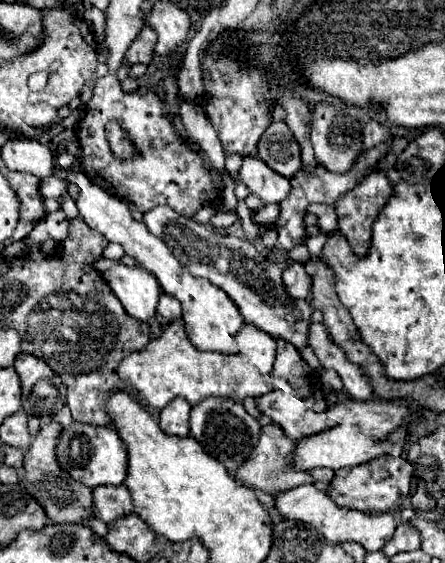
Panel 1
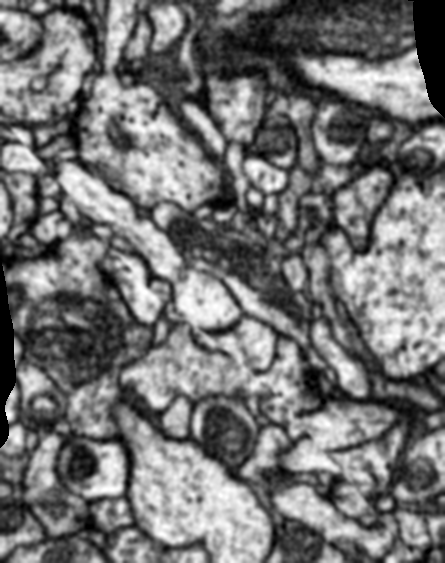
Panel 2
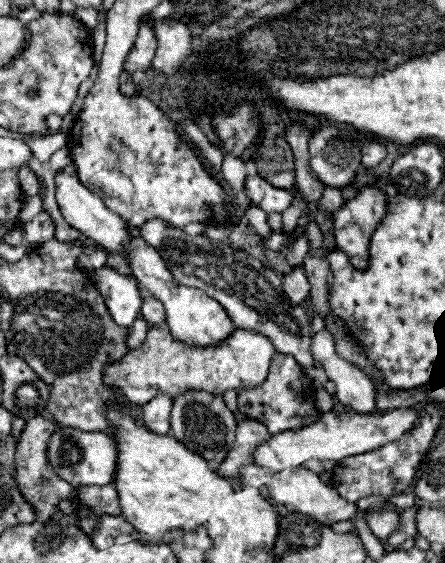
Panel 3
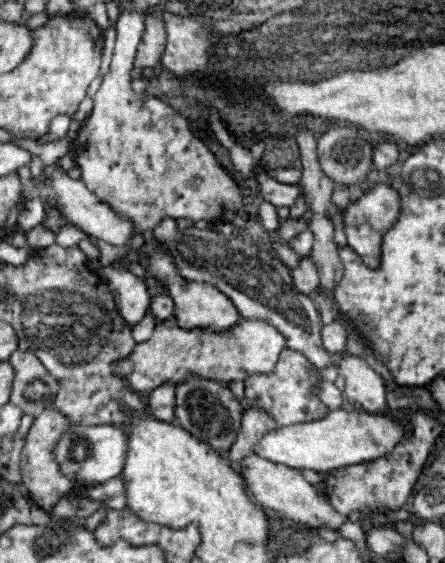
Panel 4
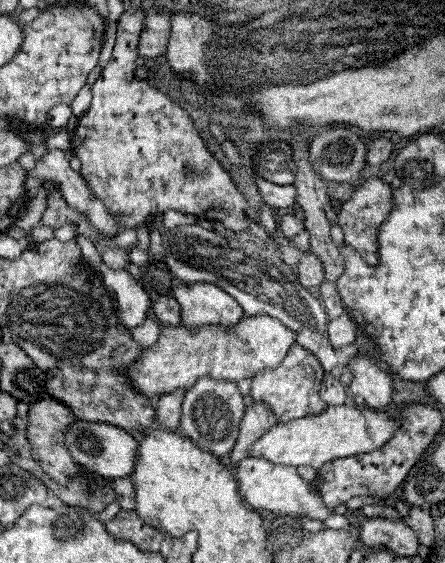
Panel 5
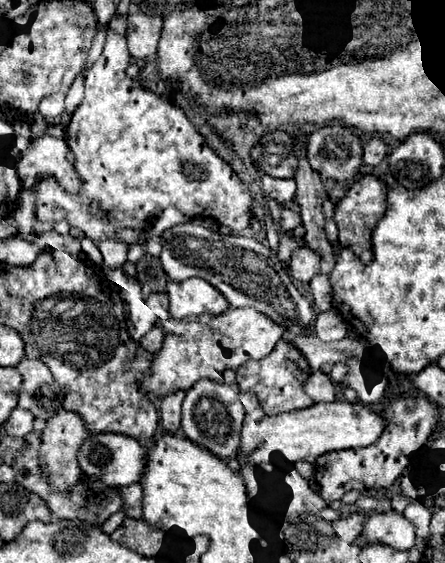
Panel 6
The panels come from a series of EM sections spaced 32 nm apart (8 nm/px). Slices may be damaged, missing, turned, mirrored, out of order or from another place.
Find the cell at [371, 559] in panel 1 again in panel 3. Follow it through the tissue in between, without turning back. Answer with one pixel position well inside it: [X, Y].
[374, 548]

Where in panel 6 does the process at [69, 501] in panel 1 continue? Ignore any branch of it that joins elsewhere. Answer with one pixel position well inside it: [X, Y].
[62, 440]

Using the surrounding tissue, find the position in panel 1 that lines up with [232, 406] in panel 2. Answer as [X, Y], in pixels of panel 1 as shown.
[228, 404]

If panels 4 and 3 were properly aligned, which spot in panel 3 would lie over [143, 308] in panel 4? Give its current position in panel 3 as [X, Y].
[134, 314]

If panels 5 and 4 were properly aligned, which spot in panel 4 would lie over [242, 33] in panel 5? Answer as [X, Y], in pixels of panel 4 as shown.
[248, 36]

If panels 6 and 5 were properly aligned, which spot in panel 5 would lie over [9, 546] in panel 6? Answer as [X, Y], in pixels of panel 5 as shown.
[9, 529]

